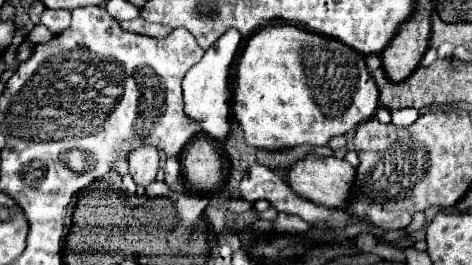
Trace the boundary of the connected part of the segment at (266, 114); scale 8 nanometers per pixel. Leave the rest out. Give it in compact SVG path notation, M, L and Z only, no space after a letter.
M271 24L245 42L235 68L233 114L245 132L245 140L261 150L285 150L301 144L327 146L331 138L353 132L361 122L369 120L379 106L379 88L369 76L365 58L335 38L291 24Z

